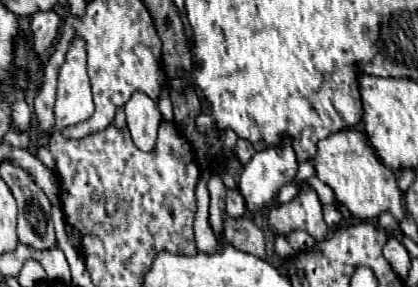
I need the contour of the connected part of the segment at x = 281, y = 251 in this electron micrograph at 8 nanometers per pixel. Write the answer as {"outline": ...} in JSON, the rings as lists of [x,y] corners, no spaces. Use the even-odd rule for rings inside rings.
{"outline":[[[278,236],[278,238],[276,238],[276,254],[278,254],[280,258],[288,260],[288,258],[292,258],[296,252],[292,250],[292,246],[288,244],[288,240],[286,240],[284,236]]]}

